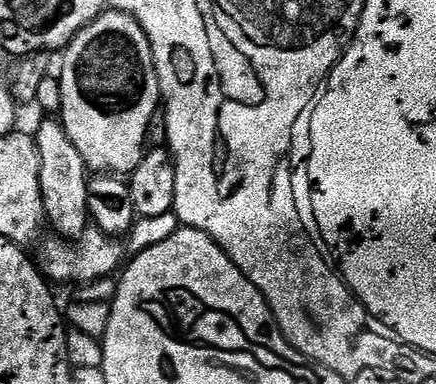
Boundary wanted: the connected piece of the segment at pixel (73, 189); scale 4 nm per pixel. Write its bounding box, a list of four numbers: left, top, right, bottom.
[34,120,89,238]

